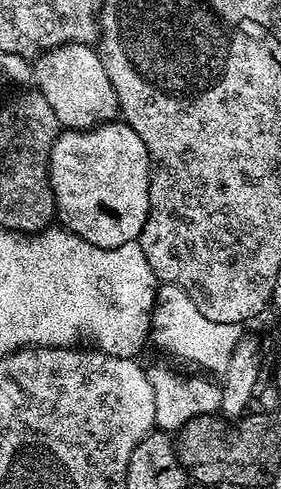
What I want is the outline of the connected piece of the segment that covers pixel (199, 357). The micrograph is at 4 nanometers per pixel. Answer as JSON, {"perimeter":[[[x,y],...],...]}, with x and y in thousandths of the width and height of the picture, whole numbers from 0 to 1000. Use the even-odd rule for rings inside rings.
{"perimeter":[[[573,583],[555,597],[555,620],[541,640],[537,706],[644,732],[655,740],[687,740],[715,748],[715,759],[758,757],[758,767],[794,767],[819,744],[819,728],[833,728],[833,712],[851,703],[861,677],[843,663],[790,663],[719,646],[705,622],[676,613],[676,605],[644,585]]]}

